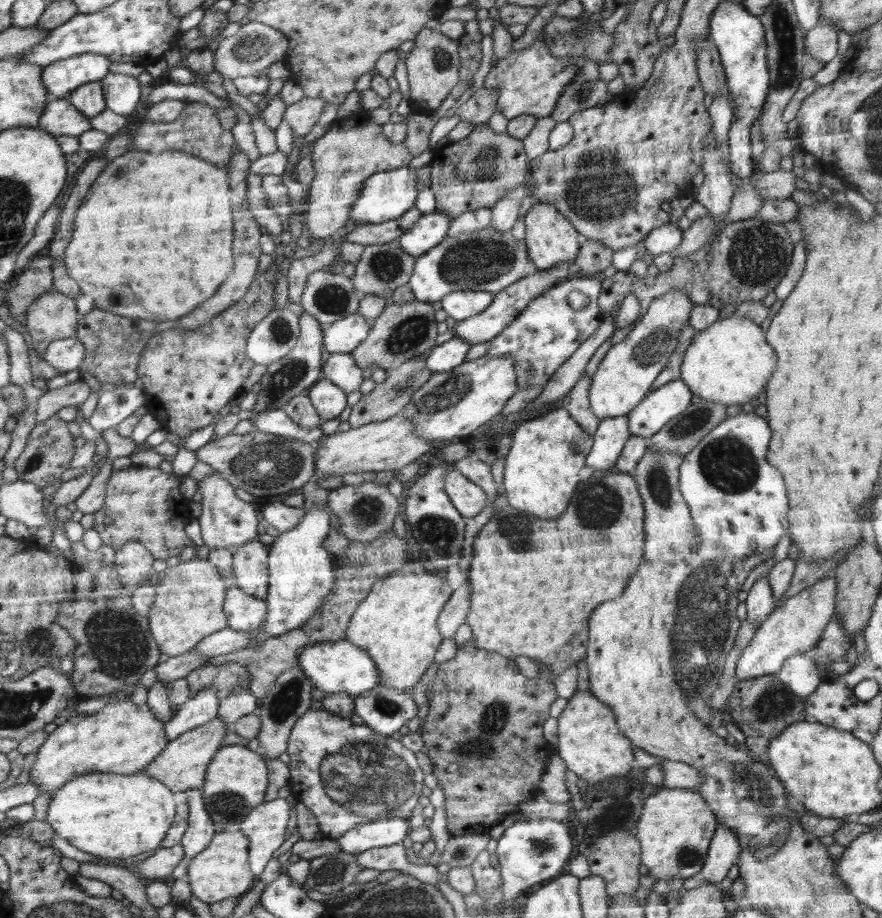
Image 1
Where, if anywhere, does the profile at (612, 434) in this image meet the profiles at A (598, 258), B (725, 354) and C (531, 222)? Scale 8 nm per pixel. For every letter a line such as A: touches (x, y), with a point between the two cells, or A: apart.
A: apart
B: apart
C: apart

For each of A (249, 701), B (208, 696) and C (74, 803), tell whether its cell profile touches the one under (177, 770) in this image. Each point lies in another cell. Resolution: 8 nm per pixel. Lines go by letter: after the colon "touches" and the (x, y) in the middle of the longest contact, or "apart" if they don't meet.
A: touches (222, 720)
B: touches (191, 728)
C: touches (157, 779)

